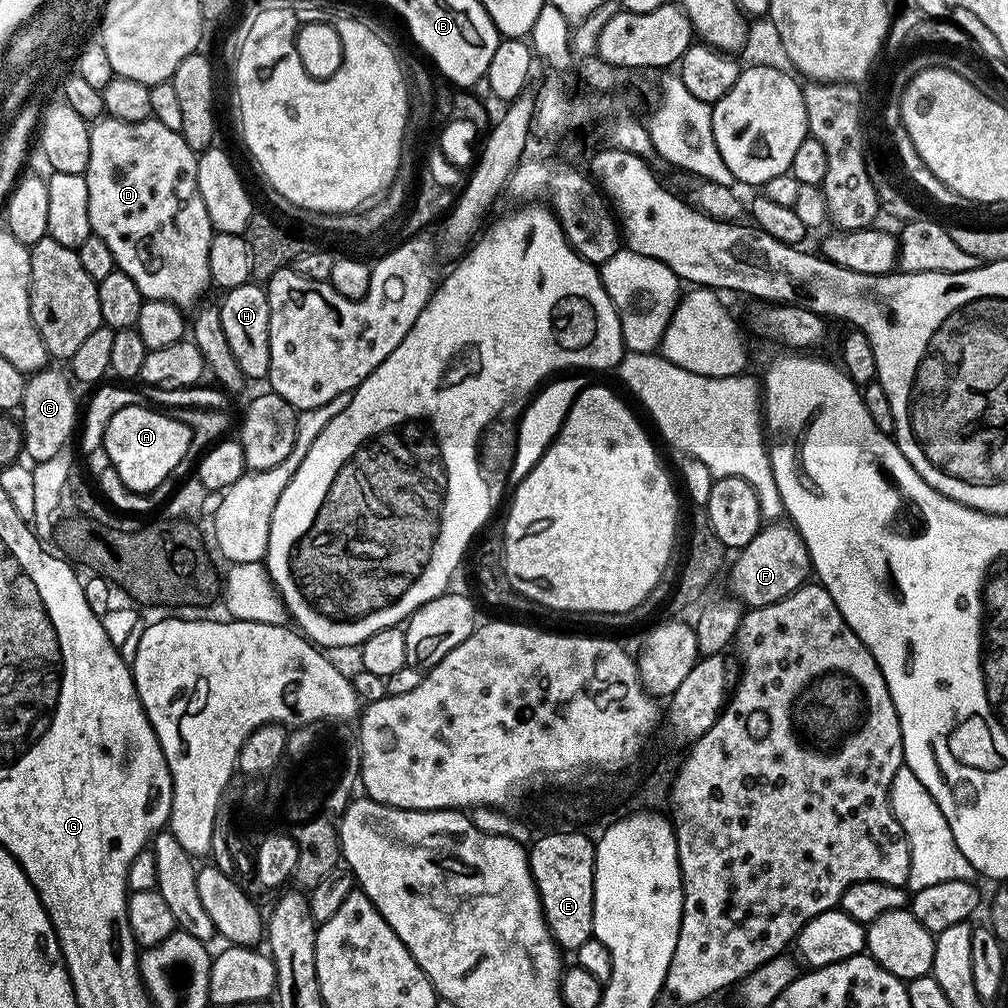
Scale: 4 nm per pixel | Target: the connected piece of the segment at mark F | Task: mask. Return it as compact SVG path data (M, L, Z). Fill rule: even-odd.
M768 522L761 527L758 535L735 553L736 561L732 564L732 573L728 576L731 595L748 608L765 608L767 604L778 602L802 585L809 583L812 572L812 559L806 550L806 542L800 533L788 522Z

